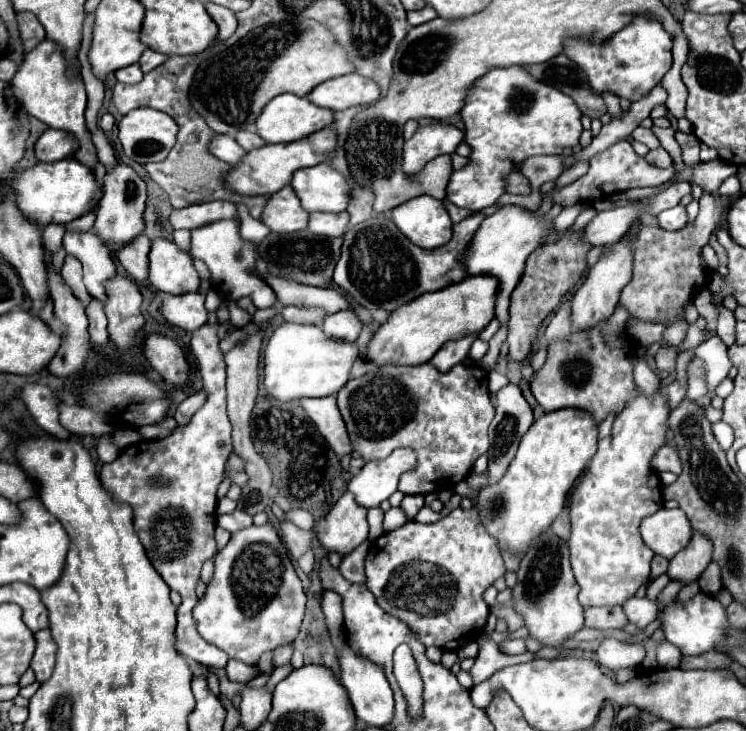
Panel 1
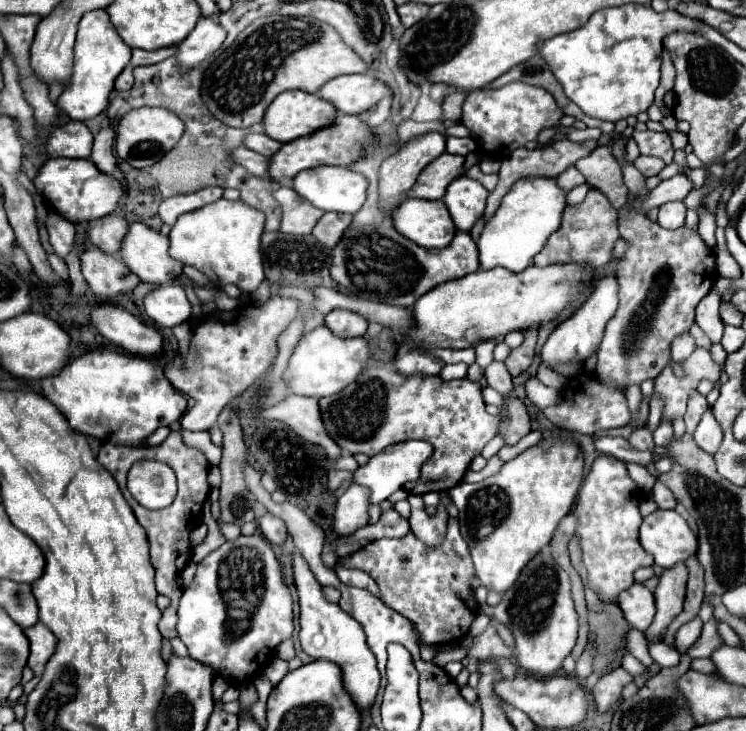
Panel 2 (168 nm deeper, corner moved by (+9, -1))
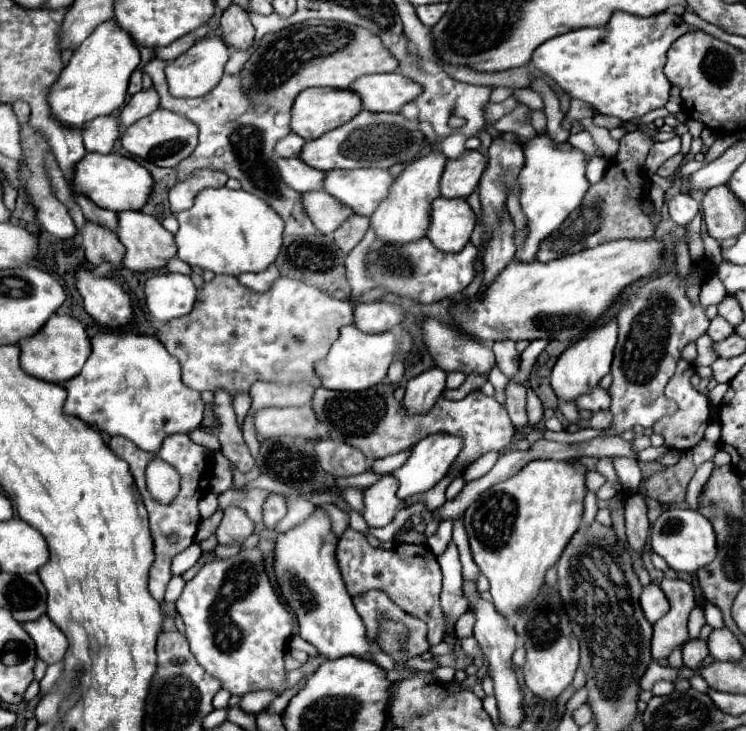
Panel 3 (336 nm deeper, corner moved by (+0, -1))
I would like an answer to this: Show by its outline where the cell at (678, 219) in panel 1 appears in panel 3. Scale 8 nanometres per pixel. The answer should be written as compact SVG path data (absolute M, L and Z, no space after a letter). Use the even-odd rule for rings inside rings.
M676 195L672 197L672 201L668 203L668 211L674 223L678 225L688 225L696 215L698 215L698 203L690 197L690 195Z

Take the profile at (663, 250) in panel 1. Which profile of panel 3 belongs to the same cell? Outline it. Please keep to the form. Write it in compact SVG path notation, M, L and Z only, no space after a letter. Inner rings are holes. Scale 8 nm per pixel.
M670 271L666 275L660 275L656 279L650 279L620 311L618 315L618 345L614 349L614 361L612 361L612 385L610 385L610 395L612 395L612 423L606 429L606 437L614 437L614 435L622 435L624 431L634 429L636 425L640 427L652 427L658 419L674 413L674 403L670 403L670 399L666 399L664 395L664 387L668 383L668 379L674 375L676 363L680 359L680 351L686 343L696 341L700 335L706 333L708 329L708 319L704 315L702 305L694 305L688 301L686 297L686 281L680 281L676 271Z

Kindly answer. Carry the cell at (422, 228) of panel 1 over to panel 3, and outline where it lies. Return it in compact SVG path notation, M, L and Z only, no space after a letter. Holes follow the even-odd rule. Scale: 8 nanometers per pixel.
M438 197L432 203L432 223L428 239L446 253L458 253L470 241L476 227L476 213L466 199Z

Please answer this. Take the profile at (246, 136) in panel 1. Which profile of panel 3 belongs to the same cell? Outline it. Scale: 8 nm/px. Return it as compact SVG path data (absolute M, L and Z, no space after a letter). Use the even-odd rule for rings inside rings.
M290 133L288 137L284 137L282 141L276 143L276 149L274 151L276 151L278 157L300 157L300 151L302 151L304 143L306 141L302 137Z

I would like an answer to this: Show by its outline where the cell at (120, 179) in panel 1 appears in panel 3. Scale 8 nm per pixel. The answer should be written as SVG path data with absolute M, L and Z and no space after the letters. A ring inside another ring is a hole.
M154 87L142 89L136 95L132 95L130 101L126 103L126 107L120 111L120 121L122 121L124 129L130 127L132 123L136 123L138 119L150 115L154 109L158 109L158 103L160 103L160 99L158 99L158 93L154 91Z

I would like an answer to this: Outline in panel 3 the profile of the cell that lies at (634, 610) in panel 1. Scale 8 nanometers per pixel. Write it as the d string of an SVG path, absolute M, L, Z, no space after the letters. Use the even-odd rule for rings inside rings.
M650 583L648 587L644 587L642 597L640 597L640 605L642 605L644 615L650 623L656 623L670 609L670 603L668 603L666 595L660 591L660 587L656 583Z

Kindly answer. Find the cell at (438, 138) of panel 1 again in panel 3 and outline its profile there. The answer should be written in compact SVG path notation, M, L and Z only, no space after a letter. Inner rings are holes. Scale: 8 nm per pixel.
M432 153L406 165L406 169L390 187L390 195L370 217L370 225L376 233L378 243L412 243L426 237L426 231L430 227L432 201L440 197L440 177L444 173L444 165L446 157L442 153Z

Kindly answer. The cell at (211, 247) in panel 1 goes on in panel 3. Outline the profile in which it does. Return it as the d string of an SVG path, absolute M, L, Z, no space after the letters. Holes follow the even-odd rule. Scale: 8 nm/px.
M202 189L196 195L194 205L180 211L176 219L180 223L176 233L178 257L188 265L210 269L212 273L240 275L246 271L264 271L270 263L274 263L282 247L282 217L272 211L264 199L258 199L244 189Z

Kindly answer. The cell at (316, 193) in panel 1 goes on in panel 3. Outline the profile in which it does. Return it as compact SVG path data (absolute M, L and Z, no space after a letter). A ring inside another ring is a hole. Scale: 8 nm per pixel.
M338 169L326 173L324 189L348 207L352 207L358 215L370 217L376 211L378 203L386 199L390 183L394 183L394 177L386 169Z

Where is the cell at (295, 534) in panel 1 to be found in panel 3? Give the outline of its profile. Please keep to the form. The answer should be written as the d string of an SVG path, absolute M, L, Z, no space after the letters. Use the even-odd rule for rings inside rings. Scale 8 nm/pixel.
M270 493L266 503L262 505L262 521L268 529L272 529L286 513L286 499L282 495Z

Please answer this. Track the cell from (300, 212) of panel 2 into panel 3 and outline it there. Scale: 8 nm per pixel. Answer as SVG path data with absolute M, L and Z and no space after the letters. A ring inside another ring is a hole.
M314 191L314 193L304 193L304 207L312 219L312 223L318 227L322 233L334 233L354 211L346 207L344 203L338 203L338 199L332 199L330 193L326 191Z

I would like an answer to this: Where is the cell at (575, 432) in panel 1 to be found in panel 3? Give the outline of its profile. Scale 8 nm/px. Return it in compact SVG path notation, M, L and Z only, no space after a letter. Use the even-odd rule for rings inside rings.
M530 461L508 481L496 483L494 487L484 491L478 501L466 509L464 527L470 539L474 561L490 581L494 607L506 619L514 619L514 615L518 615L518 611L522 611L526 603L534 601L534 595L542 589L546 571L556 565L560 553L570 541L570 535L574 535L574 531L578 529L584 509L582 501L586 495L584 473L586 467L580 463L572 465L566 461Z

